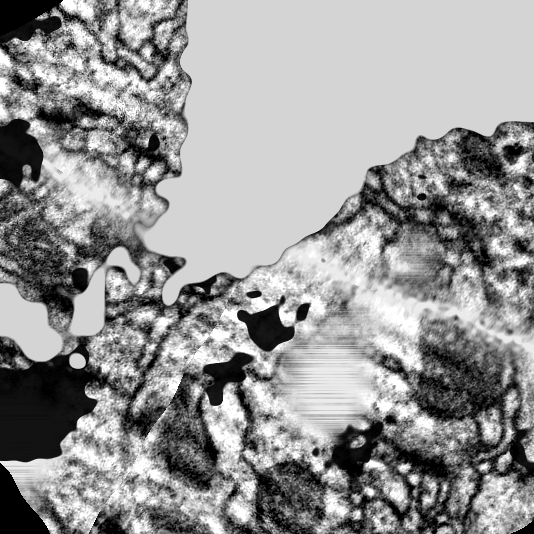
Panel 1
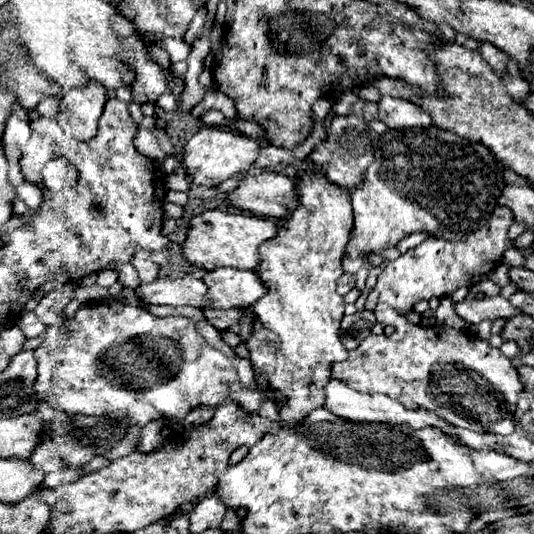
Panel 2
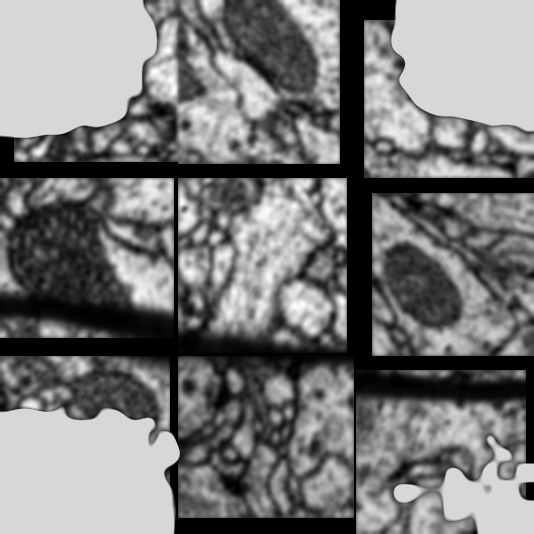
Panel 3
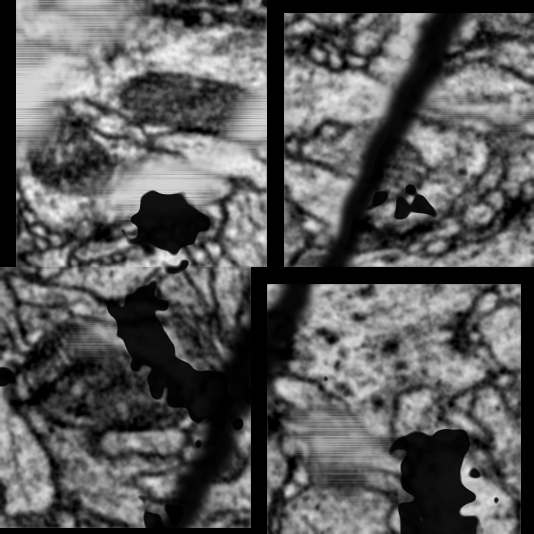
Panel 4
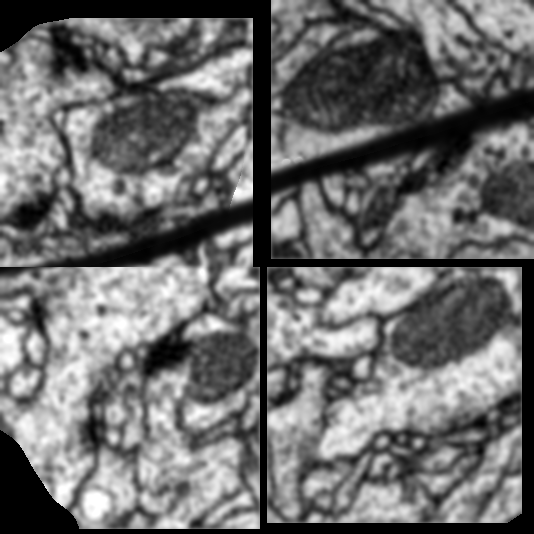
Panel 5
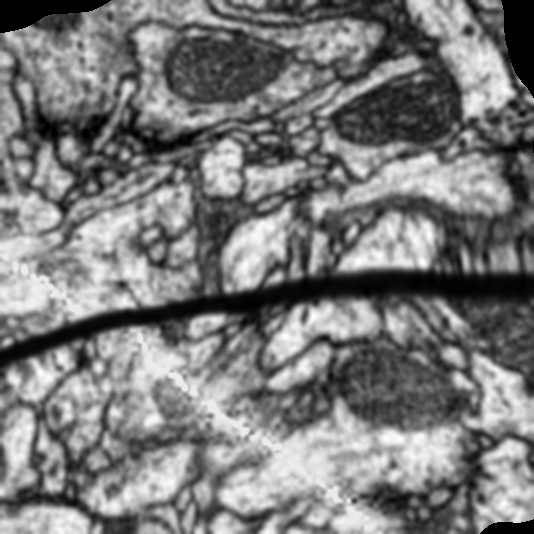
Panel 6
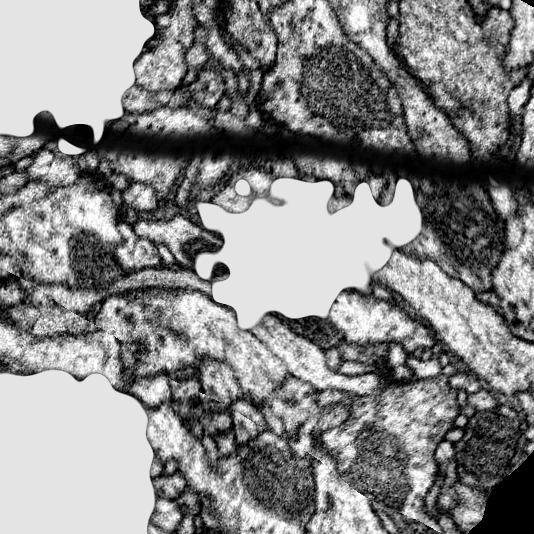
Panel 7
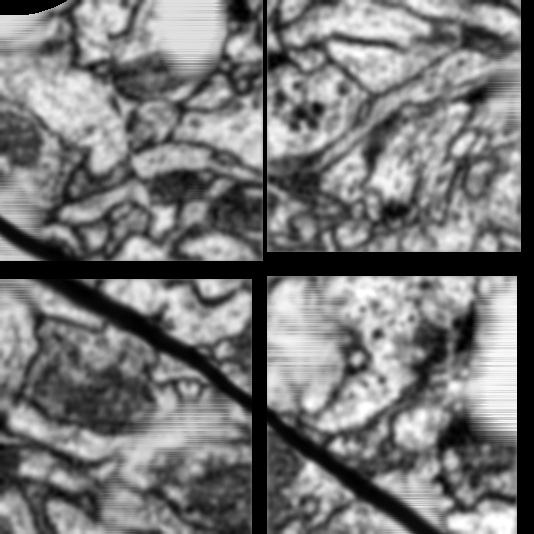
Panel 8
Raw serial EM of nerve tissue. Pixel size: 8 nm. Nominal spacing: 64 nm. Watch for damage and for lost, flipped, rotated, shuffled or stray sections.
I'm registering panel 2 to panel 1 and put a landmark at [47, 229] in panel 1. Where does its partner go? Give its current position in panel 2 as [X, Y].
[85, 415]

